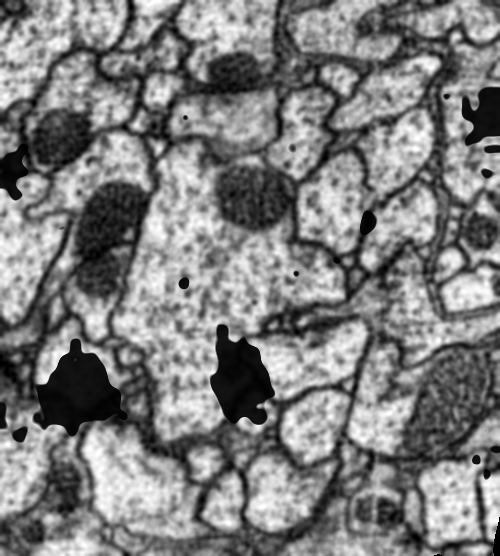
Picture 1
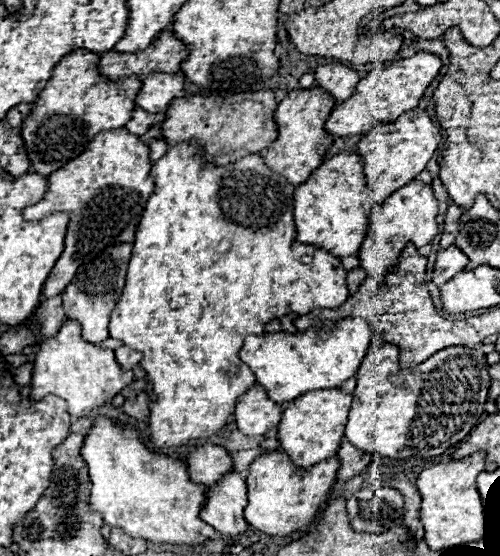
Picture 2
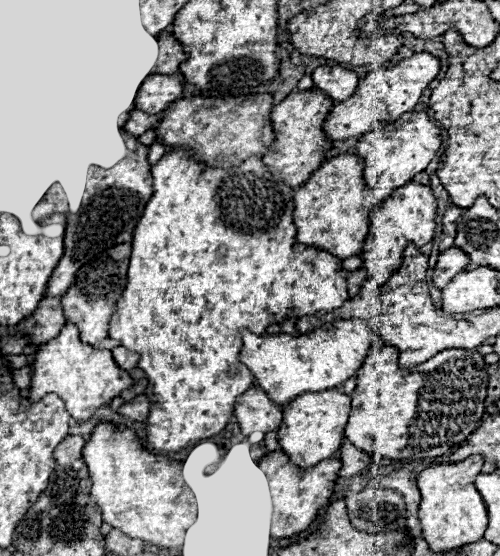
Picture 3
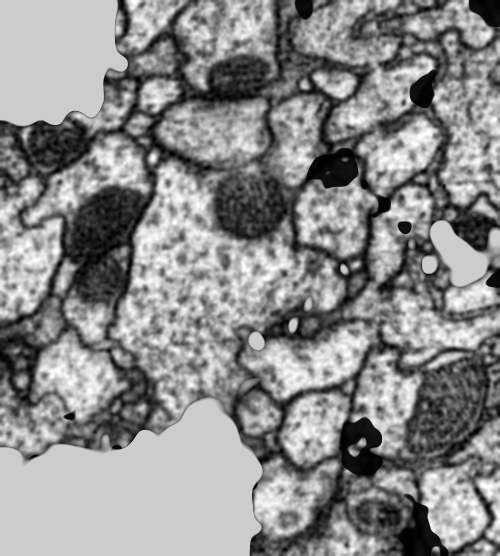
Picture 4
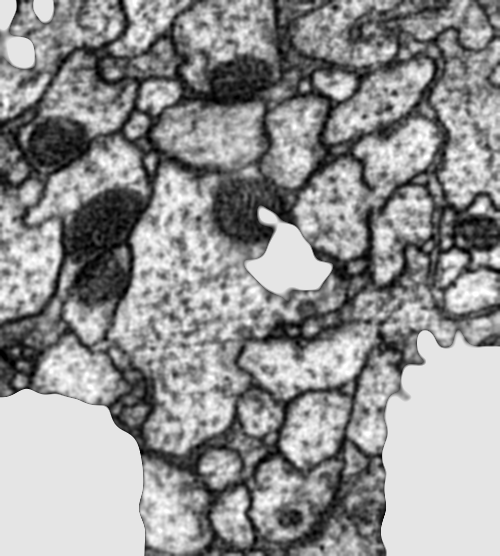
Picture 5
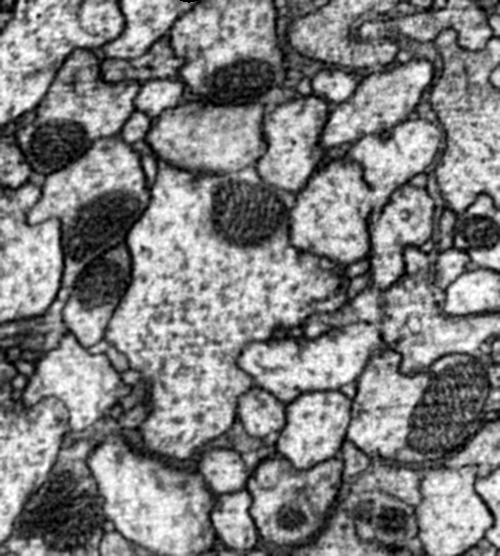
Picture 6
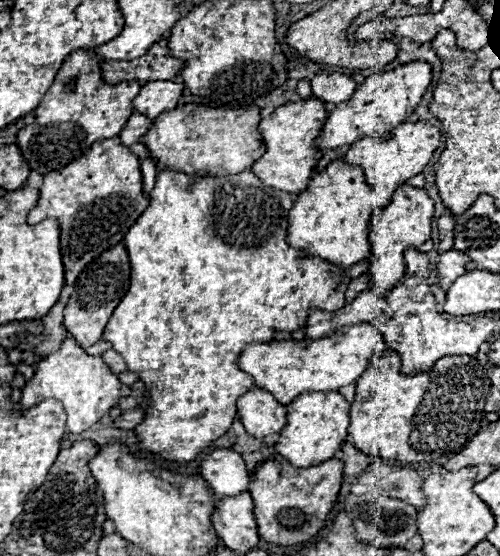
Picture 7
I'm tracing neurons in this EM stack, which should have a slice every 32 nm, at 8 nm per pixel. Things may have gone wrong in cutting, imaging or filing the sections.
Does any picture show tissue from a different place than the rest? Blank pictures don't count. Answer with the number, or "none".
none

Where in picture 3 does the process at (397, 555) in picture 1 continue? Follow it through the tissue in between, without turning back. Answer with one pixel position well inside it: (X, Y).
(337, 542)

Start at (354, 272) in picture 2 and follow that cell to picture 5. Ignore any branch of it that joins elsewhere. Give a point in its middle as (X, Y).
(362, 280)

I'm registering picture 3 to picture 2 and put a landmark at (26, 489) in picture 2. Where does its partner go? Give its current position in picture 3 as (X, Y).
(26, 489)

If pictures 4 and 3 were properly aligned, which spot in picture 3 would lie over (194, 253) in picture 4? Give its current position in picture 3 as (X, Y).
(194, 253)

